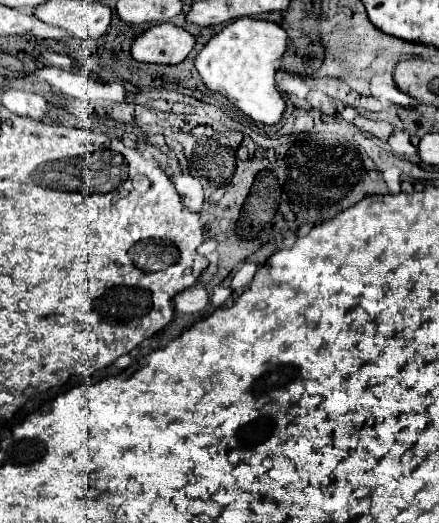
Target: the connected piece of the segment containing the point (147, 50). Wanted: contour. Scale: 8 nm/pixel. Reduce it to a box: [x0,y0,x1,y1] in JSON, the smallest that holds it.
[132,23,196,65]

